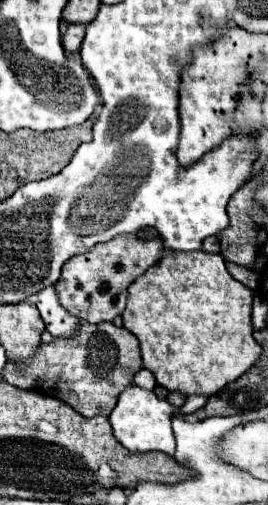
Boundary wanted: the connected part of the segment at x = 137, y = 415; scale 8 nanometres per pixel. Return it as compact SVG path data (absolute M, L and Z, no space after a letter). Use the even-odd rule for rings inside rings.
M129 385L115 405L115 409L109 415L109 421L113 425L113 433L121 445L125 445L129 451L163 451L167 455L175 453L175 437L171 430L171 420L176 412L193 413L201 409L201 405L207 403L207 397L195 395L187 397L183 407L175 407L166 399L159 399L153 391L145 391L137 385Z

